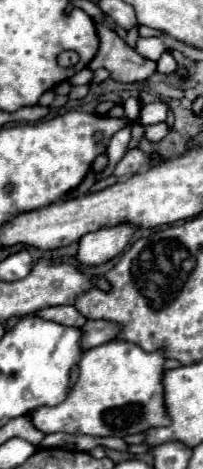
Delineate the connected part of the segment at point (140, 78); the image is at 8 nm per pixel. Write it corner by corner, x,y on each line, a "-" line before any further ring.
96,24
100,50
96,58
88,64
90,70
106,68
118,82
144,82
156,74
156,62
142,58
134,48
130,48
114,30

